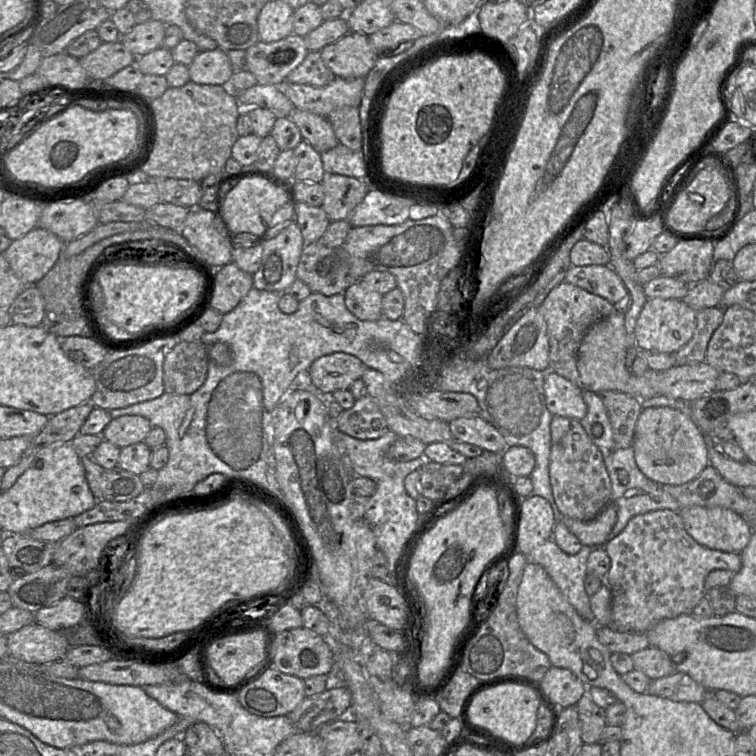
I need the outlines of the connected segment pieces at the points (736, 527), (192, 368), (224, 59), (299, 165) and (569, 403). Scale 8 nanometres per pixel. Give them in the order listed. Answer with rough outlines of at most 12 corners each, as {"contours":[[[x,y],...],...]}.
{"contours":[[[730,509],[679,513],[704,547],[741,553],[751,525]],[[180,341],[164,358],[164,391],[204,383],[206,346]],[[199,51],[190,81],[228,86],[234,69],[226,51]],[[302,140],[294,149],[294,181],[322,183],[321,153]],[[547,368],[546,407],[553,416],[581,420],[583,389]]]}

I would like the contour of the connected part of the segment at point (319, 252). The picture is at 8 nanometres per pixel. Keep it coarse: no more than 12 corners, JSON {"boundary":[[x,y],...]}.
{"boundary":[[304,245],[296,278],[311,292],[344,293],[351,281],[342,246]]}

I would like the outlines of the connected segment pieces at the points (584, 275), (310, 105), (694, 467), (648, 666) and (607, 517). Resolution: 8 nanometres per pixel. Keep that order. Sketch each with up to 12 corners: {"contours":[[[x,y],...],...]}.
{"contours":[[[571,265],[565,281],[622,305],[628,291],[610,265]],[[364,78],[277,86],[295,109],[324,118],[359,107]],[[650,407],[634,433],[638,468],[660,485],[709,465],[687,410]],[[647,647],[631,655],[634,669],[656,680],[677,672],[664,651]],[[612,502],[590,521],[563,517],[581,544],[604,547],[616,521]]]}

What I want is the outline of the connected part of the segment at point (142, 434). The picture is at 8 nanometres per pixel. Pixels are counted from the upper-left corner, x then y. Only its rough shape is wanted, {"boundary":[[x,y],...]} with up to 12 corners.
{"boundary":[[140,415],[113,418],[102,439],[122,449],[143,442],[152,426]]}

